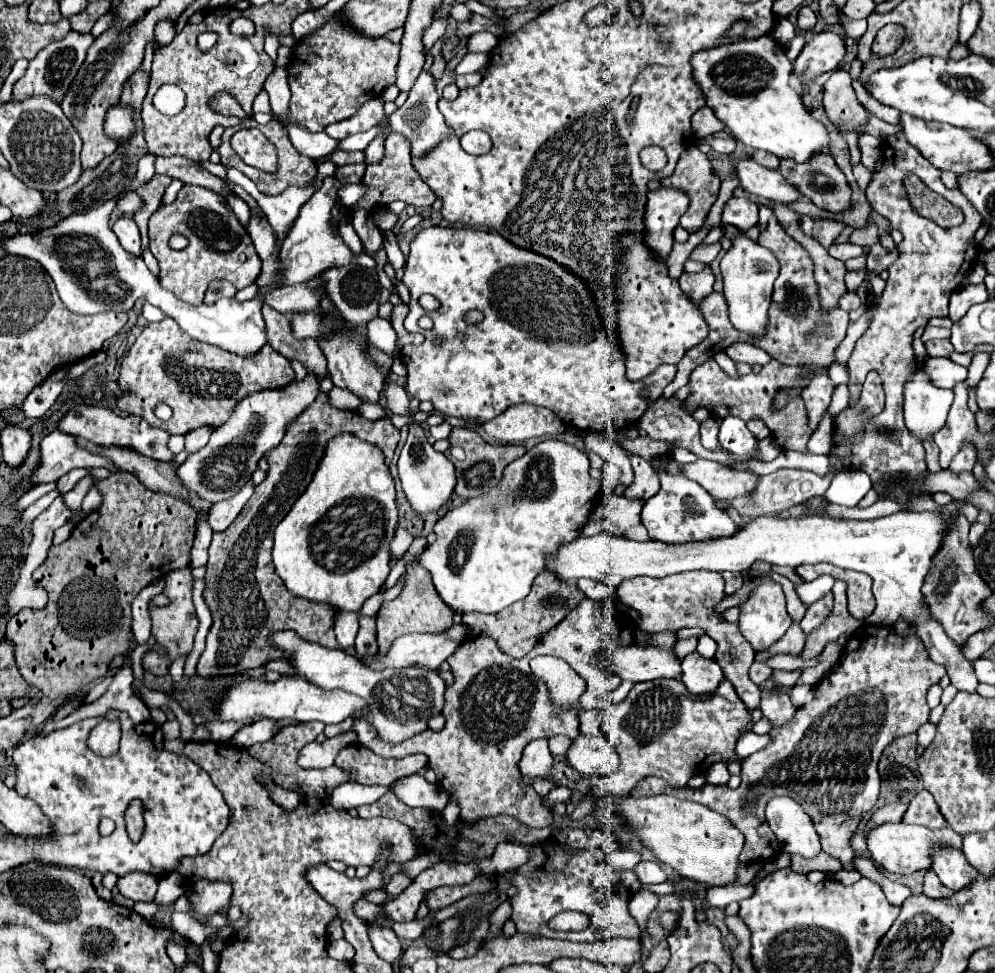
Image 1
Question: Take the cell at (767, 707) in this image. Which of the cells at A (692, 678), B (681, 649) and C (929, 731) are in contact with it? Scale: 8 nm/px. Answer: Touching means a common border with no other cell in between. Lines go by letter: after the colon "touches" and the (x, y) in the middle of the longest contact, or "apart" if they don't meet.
A: apart
B: apart
C: apart

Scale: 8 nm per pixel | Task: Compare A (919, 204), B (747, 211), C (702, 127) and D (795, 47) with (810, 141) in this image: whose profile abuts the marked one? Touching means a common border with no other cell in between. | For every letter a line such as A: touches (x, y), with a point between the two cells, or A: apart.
A: apart
B: apart
C: touches (716, 116)
D: touches (786, 54)

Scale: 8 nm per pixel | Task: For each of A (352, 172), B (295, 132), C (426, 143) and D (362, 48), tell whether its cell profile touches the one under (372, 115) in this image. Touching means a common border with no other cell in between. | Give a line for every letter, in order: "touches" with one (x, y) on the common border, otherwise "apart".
A: apart
B: touches (329, 135)
C: touches (364, 130)
D: touches (354, 114)

